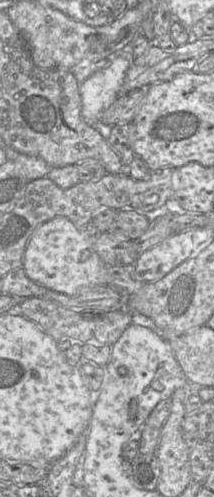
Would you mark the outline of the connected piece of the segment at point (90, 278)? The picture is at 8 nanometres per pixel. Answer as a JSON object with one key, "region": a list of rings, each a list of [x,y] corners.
{"region":[[[54,217],[38,226],[31,235],[24,252],[23,269],[34,282],[69,296],[82,289],[106,285],[108,266],[100,259],[93,243],[68,218]]]}

